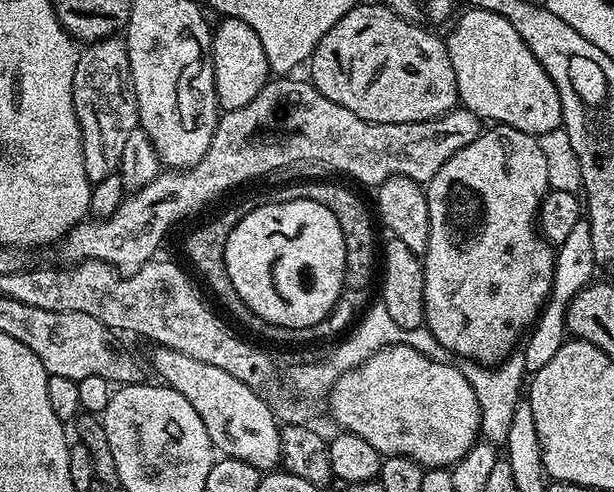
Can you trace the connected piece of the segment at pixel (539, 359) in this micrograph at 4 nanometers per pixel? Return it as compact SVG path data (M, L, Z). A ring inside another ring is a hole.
M583 217L580 221L576 221L576 225L568 233L568 238L563 243L557 244L554 252L554 281L550 287L550 297L541 315L538 316L538 320L534 322L534 326L525 336L524 346L520 351L522 360L526 362L527 372L533 373L539 371L544 365L548 365L548 361L552 361L552 357L556 357L556 353L562 348L563 343L567 342L568 305L574 300L576 293L580 293L590 286L595 278L594 271L598 270L596 252L592 250L590 220ZM525 343L526 348L524 348Z

